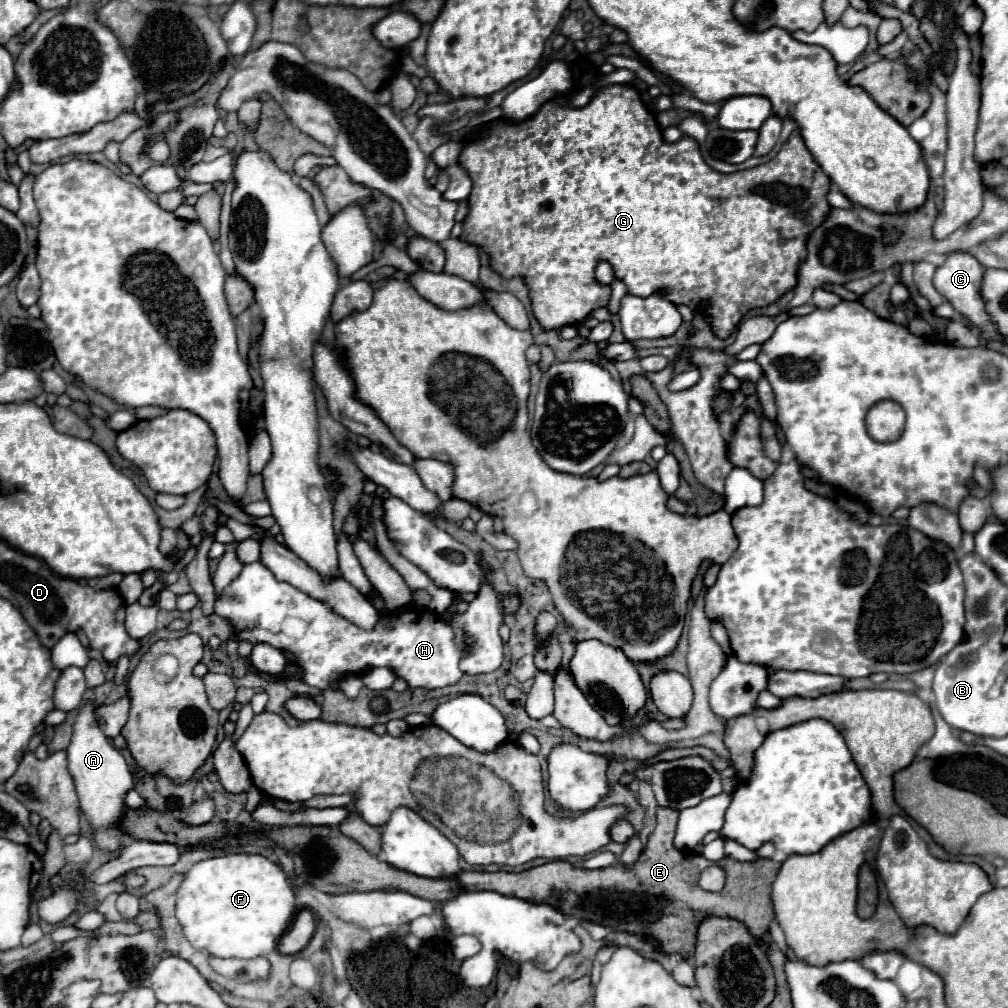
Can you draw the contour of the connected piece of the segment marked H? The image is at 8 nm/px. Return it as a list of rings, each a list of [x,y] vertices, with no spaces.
[[[261,562],[245,564],[243,572],[231,582],[227,590],[229,592],[215,602],[215,614],[231,622],[237,638],[251,640],[251,644],[267,642],[279,648],[289,664],[301,668],[303,672],[301,682],[307,686],[315,686],[319,690],[327,690],[337,680],[347,676],[347,672],[365,674],[369,668],[377,668],[377,666],[391,668],[397,678],[409,684],[409,688],[435,690],[435,688],[451,686],[461,680],[463,672],[459,670],[459,660],[467,650],[471,650],[471,638],[465,638],[463,642],[457,644],[451,624],[443,616],[433,614],[429,608],[417,604],[409,604],[407,608],[389,612],[387,616],[379,618],[379,624],[375,624],[373,630],[363,630],[357,624],[351,624],[347,618],[333,612],[327,604],[317,602],[315,598],[303,594],[301,590],[297,590],[287,582],[279,582]]]

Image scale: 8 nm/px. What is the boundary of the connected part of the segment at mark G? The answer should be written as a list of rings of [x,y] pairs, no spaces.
[[[617,84],[597,88],[595,94],[591,96],[589,104],[585,104],[583,108],[571,106],[569,94],[565,94],[565,96],[547,100],[537,110],[537,114],[533,114],[521,122],[511,122],[511,120],[501,118],[501,120],[485,124],[471,140],[463,140],[461,154],[459,154],[459,166],[469,174],[471,182],[473,182],[469,214],[463,220],[463,234],[459,236],[459,240],[473,244],[479,250],[483,250],[485,254],[489,254],[489,266],[495,268],[495,272],[499,272],[499,276],[503,276],[503,278],[523,276],[523,280],[527,280],[527,288],[531,288],[531,308],[533,308],[533,314],[543,330],[561,328],[567,324],[579,324],[593,310],[607,306],[611,296],[611,287],[603,286],[594,279],[595,266],[601,260],[605,260],[613,266],[617,280],[621,280],[627,286],[629,294],[647,296],[647,294],[653,294],[657,288],[667,288],[669,298],[675,304],[685,304],[693,310],[697,310],[701,304],[709,306],[705,310],[705,314],[711,316],[713,334],[717,338],[725,340],[725,336],[731,334],[739,326],[739,320],[743,320],[747,310],[767,306],[767,304],[775,302],[779,296],[783,296],[787,290],[795,288],[799,266],[807,256],[805,240],[829,212],[829,204],[825,198],[827,190],[829,190],[829,178],[819,168],[819,164],[813,160],[811,152],[805,148],[797,130],[783,144],[781,152],[767,164],[761,164],[761,166],[755,166],[749,170],[741,170],[741,172],[733,172],[733,174],[719,174],[703,162],[703,158],[699,154],[699,146],[693,138],[683,136],[675,144],[665,142],[657,128],[655,116],[645,108],[639,92],[633,86],[617,86]]]

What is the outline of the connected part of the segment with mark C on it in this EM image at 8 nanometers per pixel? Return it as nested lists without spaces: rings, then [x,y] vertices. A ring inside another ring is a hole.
[[[959,250],[959,252],[949,252],[945,262],[935,270],[933,286],[937,288],[937,292],[941,292],[951,302],[951,306],[959,314],[967,316],[971,320],[971,324],[979,328],[979,338],[985,344],[989,340],[1003,340],[1003,336],[997,332],[995,324],[989,320],[989,316],[985,312],[983,298],[981,298],[981,280],[983,280],[983,266],[977,262],[977,258],[971,252]]]

